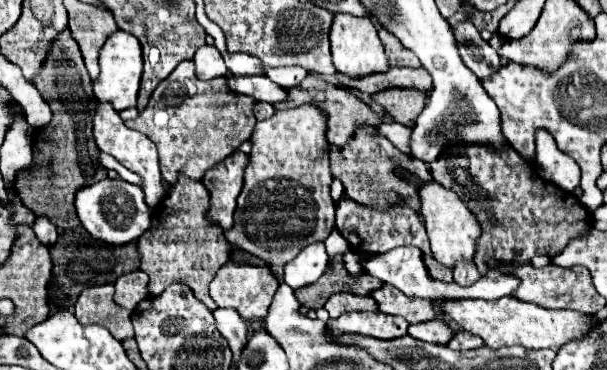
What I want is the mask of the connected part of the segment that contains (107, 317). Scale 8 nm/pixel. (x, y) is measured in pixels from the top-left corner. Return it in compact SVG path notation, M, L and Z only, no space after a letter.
M104 284L104 286L94 286L86 288L74 306L74 316L78 318L80 324L98 324L110 330L112 336L118 340L126 340L134 336L132 322L130 322L130 310L120 308L114 300L114 286Z

